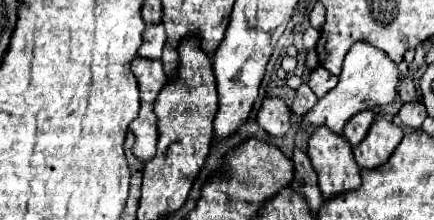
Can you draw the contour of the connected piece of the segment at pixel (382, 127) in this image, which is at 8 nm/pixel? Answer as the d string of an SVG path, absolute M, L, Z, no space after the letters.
M380 118L372 124L370 132L366 134L366 138L354 148L354 158L358 162L360 168L366 170L376 170L380 168L396 150L396 146L400 144L404 132L398 124Z

